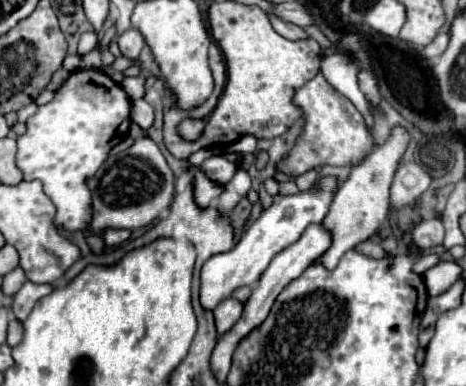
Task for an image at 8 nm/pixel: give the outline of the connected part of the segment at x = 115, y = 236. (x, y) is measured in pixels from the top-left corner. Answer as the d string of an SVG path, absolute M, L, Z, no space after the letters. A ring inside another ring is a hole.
M105 229L103 231L103 241L105 241L105 245L119 245L129 235L131 235L131 231L127 231L127 229Z

